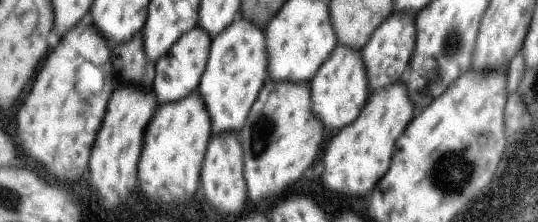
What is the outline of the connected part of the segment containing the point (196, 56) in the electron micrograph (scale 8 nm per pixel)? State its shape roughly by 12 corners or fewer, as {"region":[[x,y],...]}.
{"region":[[197,25],[156,63],[159,105],[197,93],[211,35]]}

